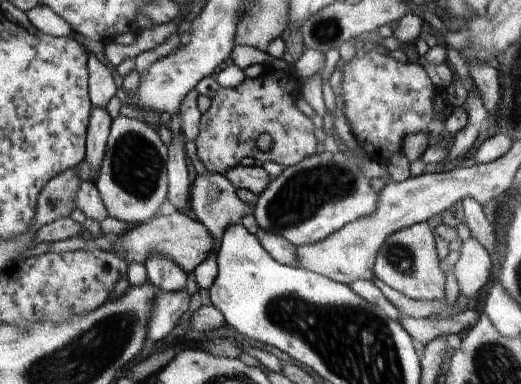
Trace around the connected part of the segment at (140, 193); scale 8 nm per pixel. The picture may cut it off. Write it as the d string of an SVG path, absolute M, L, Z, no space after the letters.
M120 116L112 121L106 144L98 181L94 183L104 209L112 219L134 225L148 222L168 198L169 147L144 121Z

